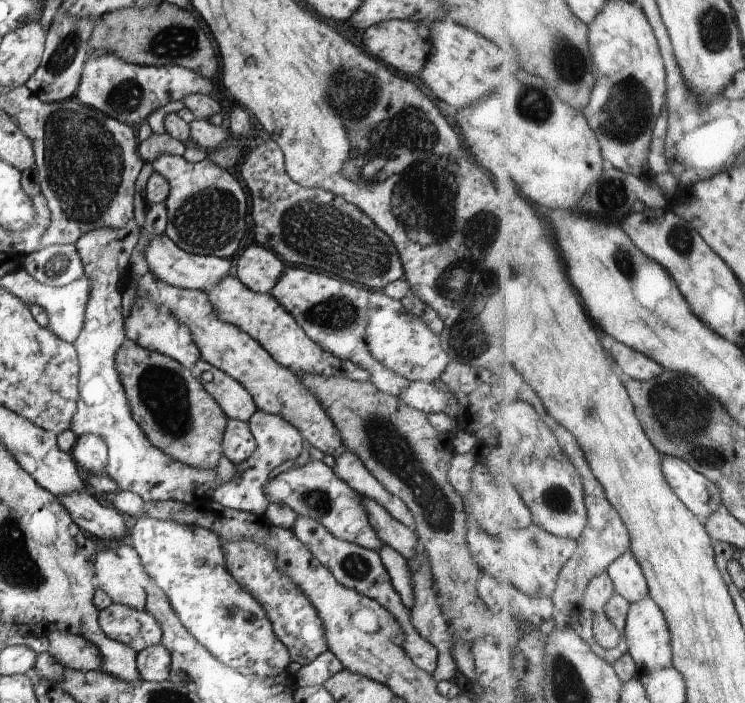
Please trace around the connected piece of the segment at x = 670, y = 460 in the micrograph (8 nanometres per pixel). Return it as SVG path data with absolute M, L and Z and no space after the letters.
M666 454L664 470L678 496L703 520L725 508L723 489L687 460Z

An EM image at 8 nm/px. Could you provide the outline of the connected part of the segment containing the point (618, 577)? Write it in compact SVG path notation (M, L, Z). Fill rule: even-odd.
M634 552L623 554L609 568L617 586L617 592L632 602L648 598L651 592L645 568Z

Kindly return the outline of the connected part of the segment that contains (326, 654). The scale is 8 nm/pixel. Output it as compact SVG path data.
M326 649L318 658L314 659L314 662L302 665L295 672L294 677L297 686L324 685L333 674L342 669L344 669L342 662L330 649Z

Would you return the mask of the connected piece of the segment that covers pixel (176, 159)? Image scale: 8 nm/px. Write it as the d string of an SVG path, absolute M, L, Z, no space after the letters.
M160 155L150 163L155 172L163 176L169 184L169 195L165 200L169 221L164 234L186 252L230 260L238 250L246 230L248 200L240 182L227 169L210 162L208 157L203 161L191 161L178 155Z

